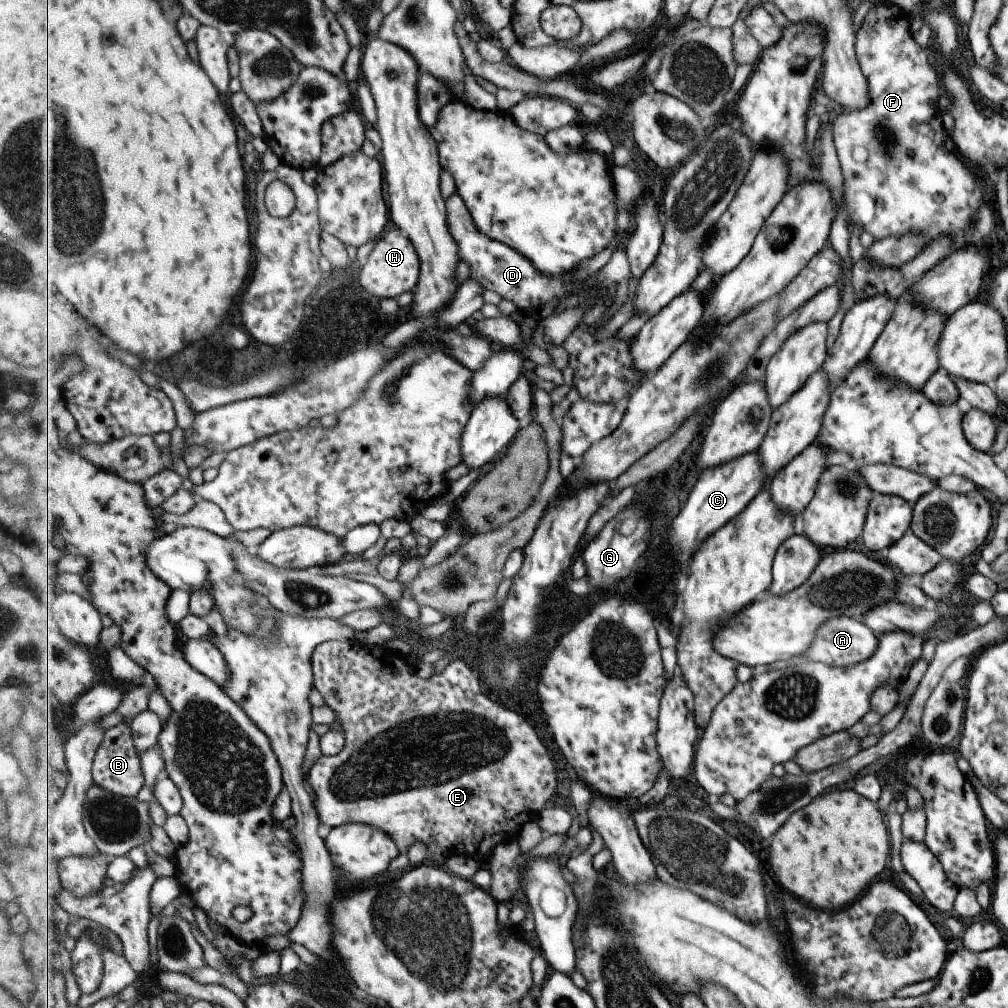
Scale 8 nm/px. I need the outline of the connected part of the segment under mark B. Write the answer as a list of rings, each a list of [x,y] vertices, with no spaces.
[[[121,722],[106,730],[94,760],[94,783],[121,796],[134,797],[146,784],[141,753],[137,750],[134,733],[128,723]]]

